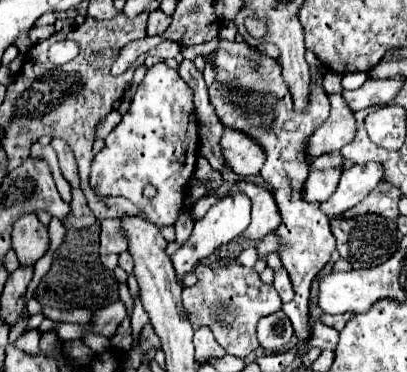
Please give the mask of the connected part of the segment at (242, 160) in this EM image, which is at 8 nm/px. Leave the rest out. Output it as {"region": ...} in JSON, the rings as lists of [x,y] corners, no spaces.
{"region":[[[225,128],[221,138],[221,148],[227,166],[241,176],[259,174],[261,166],[265,164],[267,154],[263,146],[257,146],[257,140],[249,138],[241,130]]]}

